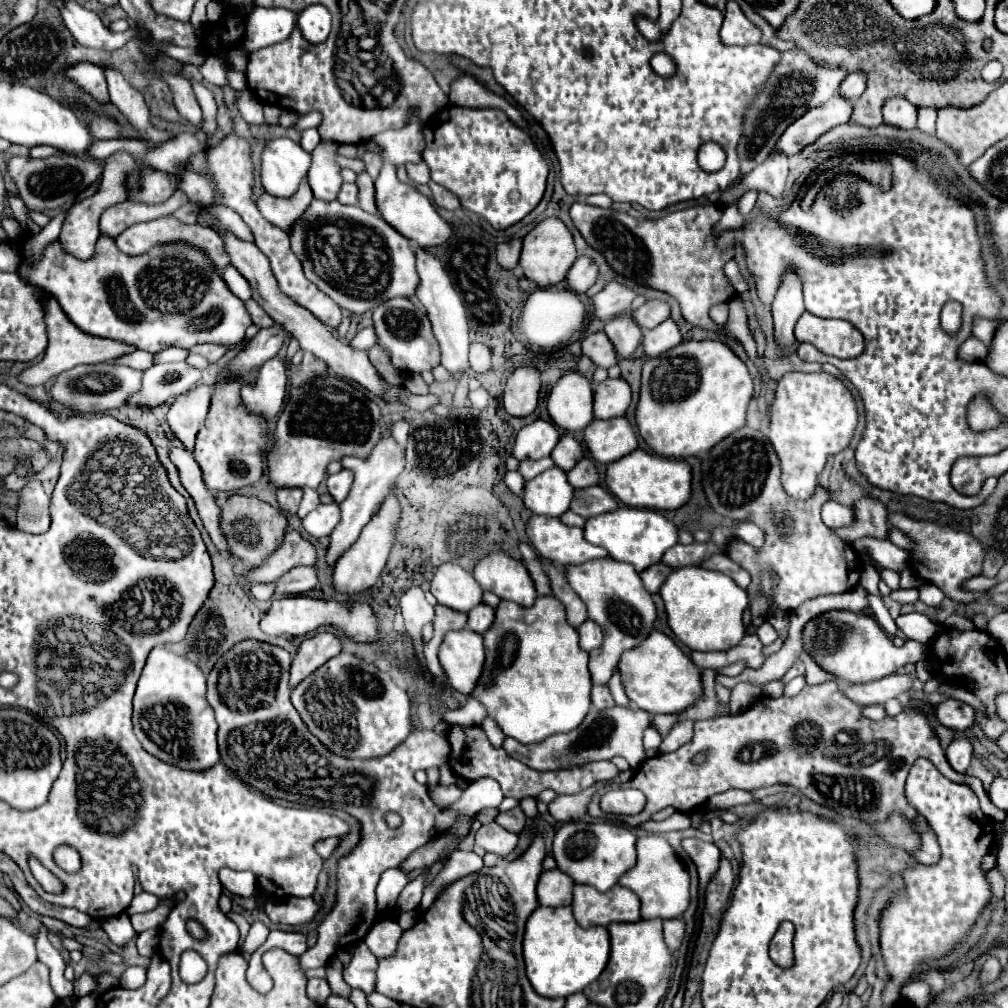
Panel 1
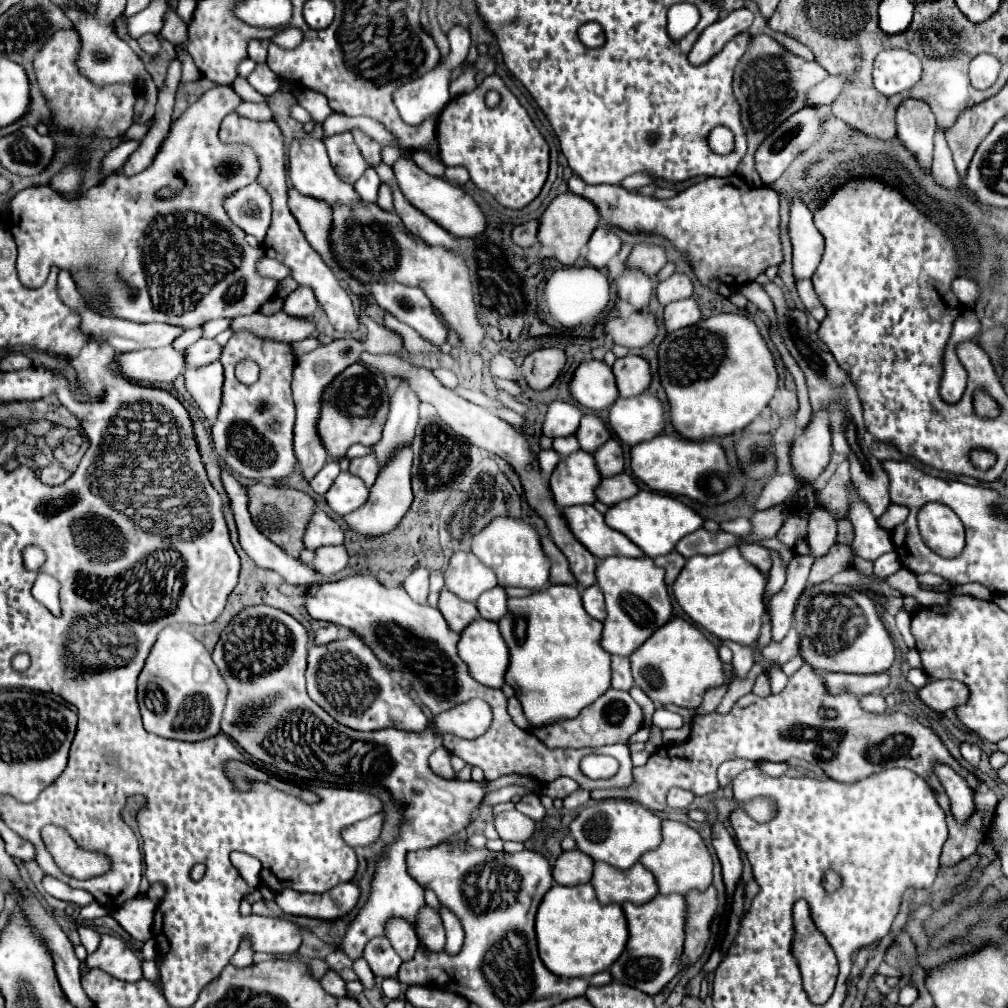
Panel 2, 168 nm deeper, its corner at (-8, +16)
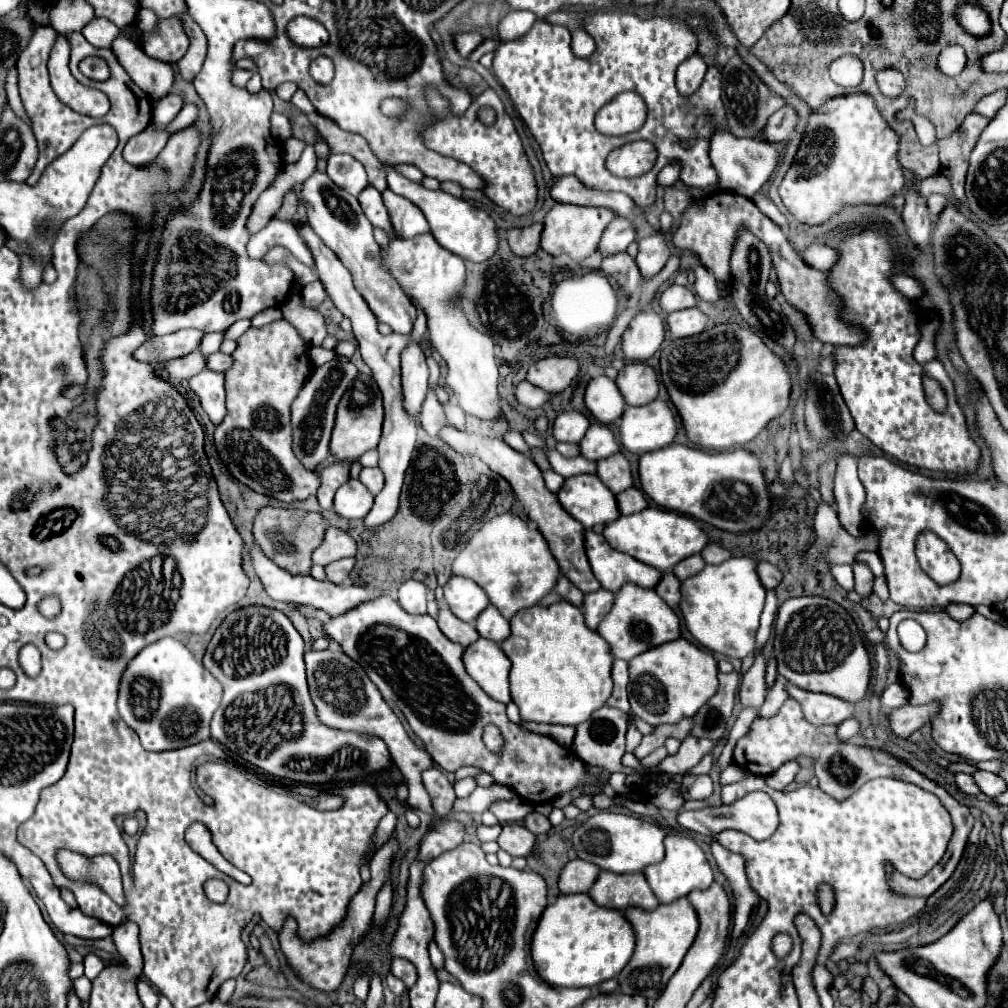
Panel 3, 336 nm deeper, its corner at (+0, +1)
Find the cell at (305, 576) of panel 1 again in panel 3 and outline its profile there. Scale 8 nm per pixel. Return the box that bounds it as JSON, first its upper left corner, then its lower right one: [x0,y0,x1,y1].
[324,559,354,585]

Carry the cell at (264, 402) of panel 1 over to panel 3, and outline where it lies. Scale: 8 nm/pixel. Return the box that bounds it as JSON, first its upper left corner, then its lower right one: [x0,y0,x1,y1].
[310,347,335,365]

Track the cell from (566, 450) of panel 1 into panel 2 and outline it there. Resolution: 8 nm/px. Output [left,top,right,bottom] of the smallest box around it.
[576,414,612,452]

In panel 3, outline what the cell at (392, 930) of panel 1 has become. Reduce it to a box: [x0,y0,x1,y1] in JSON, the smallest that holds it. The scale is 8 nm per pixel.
[390,959,416,989]

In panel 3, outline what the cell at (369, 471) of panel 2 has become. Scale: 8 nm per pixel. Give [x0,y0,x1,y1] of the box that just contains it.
[358,467,384,495]

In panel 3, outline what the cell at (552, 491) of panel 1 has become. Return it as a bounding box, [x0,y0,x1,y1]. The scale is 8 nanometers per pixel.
[556,473,620,529]

